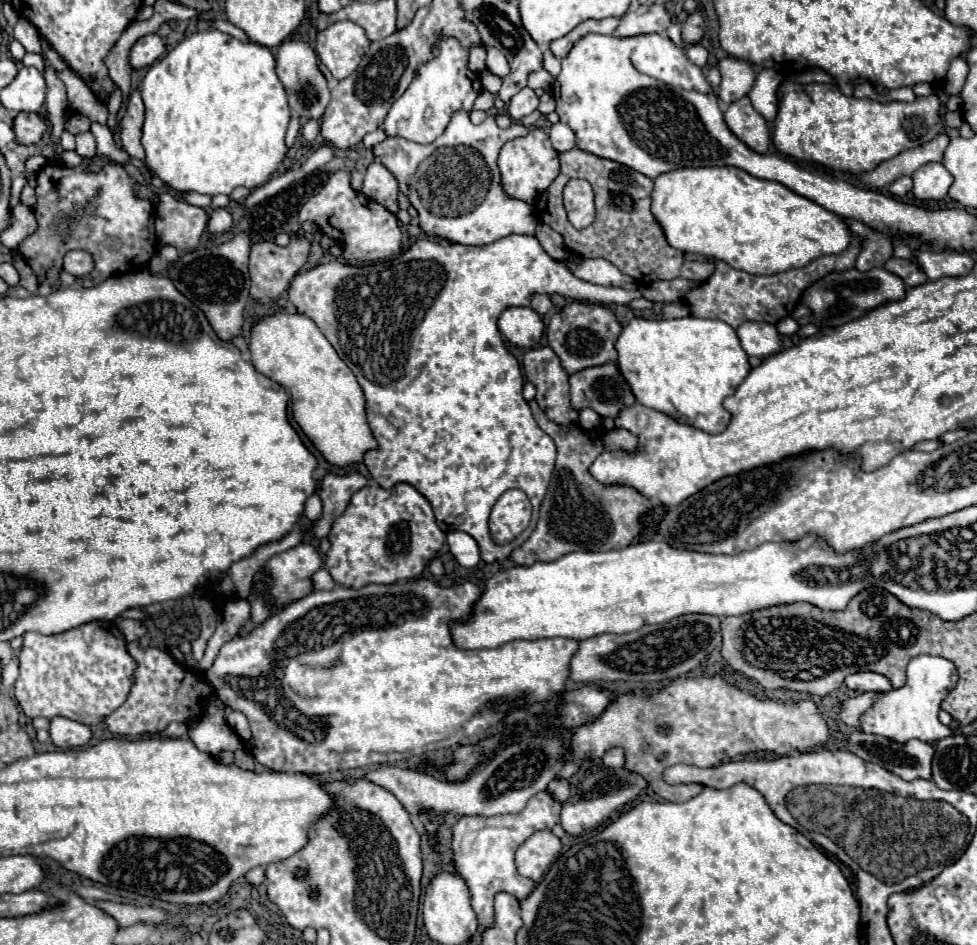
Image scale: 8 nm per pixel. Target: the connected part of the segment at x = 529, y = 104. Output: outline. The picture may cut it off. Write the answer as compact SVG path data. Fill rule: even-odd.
M522 88L508 104L508 114L512 120L520 120L522 116L532 114L538 108L538 96L530 88Z

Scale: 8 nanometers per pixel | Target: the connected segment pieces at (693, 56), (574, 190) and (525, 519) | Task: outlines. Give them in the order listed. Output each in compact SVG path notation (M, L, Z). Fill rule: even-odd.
M700 44L690 46L690 48L686 50L686 54L688 54L688 58L690 58L696 66L700 66L700 68L704 68L706 62L708 62L708 52L706 52L706 48L702 48Z
M570 180L563 191L563 204L568 219L576 228L586 228L592 224L594 208L594 190L588 180Z
M506 490L490 512L490 536L496 544L512 542L530 524L532 504L522 490Z

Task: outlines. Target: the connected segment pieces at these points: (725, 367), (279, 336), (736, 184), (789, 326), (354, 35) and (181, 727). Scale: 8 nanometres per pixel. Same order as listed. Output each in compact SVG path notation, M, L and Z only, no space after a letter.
M636 316L628 322L628 326L622 328L618 340L616 340L616 352L618 352L618 370L628 382L632 394L636 396L636 402L666 412L674 416L678 422L692 424L708 434L718 434L728 426L728 412L722 408L722 400L730 396L748 376L750 364L748 356L740 346L740 340L736 336L736 330L724 324L722 320L704 320L696 316L678 318L678 320L654 320L654 318L642 318Z
M280 312L260 320L252 326L250 354L254 368L290 394L292 408L296 408L294 420L330 464L348 468L364 462L364 454L378 448L366 420L360 384L308 316Z
M734 166L682 168L658 176L654 180L652 192L652 214L664 228L664 234L672 248L722 260L732 268L740 268L748 274L780 274L788 268L804 268L804 264L810 264L820 256L842 254L854 238L844 218L792 192L780 182L754 178Z
M786 316L784 320L780 320L780 322L776 324L776 328L778 328L778 332L780 332L780 334L790 336L790 334L794 334L794 332L798 330L798 322L796 322L792 316Z
M348 20L334 22L316 34L316 54L336 80L350 76L368 52L366 32Z
M172 722L164 732L160 732L160 736L164 736L164 738L182 738L186 732L188 732L188 726L186 724Z

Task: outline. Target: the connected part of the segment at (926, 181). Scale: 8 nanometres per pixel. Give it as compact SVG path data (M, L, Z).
M934 162L916 170L912 174L912 180L914 180L914 196L918 200L944 200L954 178L944 168L944 164Z

